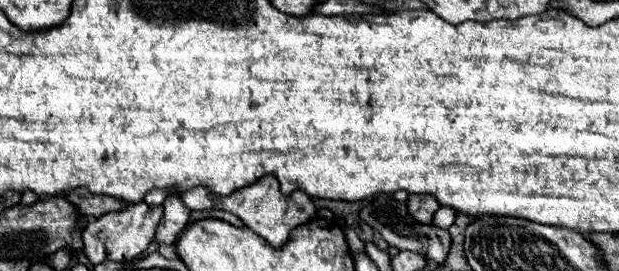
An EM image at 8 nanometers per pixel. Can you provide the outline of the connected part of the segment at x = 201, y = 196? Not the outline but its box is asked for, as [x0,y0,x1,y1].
[181,178,317,248]

